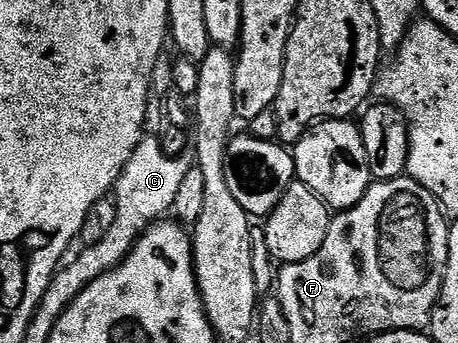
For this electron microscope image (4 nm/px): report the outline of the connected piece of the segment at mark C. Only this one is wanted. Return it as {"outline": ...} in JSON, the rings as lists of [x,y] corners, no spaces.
{"outline":[[[145,137],[137,145],[133,157],[125,165],[121,177],[115,182],[113,188],[113,198],[116,203],[116,213],[113,222],[107,232],[92,247],[84,246],[79,252],[80,255],[75,260],[60,266],[56,271],[54,279],[51,280],[55,289],[63,283],[67,275],[73,273],[73,279],[79,281],[81,277],[89,275],[89,281],[73,293],[74,299],[82,293],[97,277],[101,277],[107,271],[112,271],[117,264],[122,263],[124,257],[135,248],[135,243],[139,240],[144,231],[152,223],[160,222],[163,215],[170,212],[174,202],[181,190],[181,181],[193,167],[192,160],[187,157],[171,158],[163,152],[162,145],[158,138]]]}

